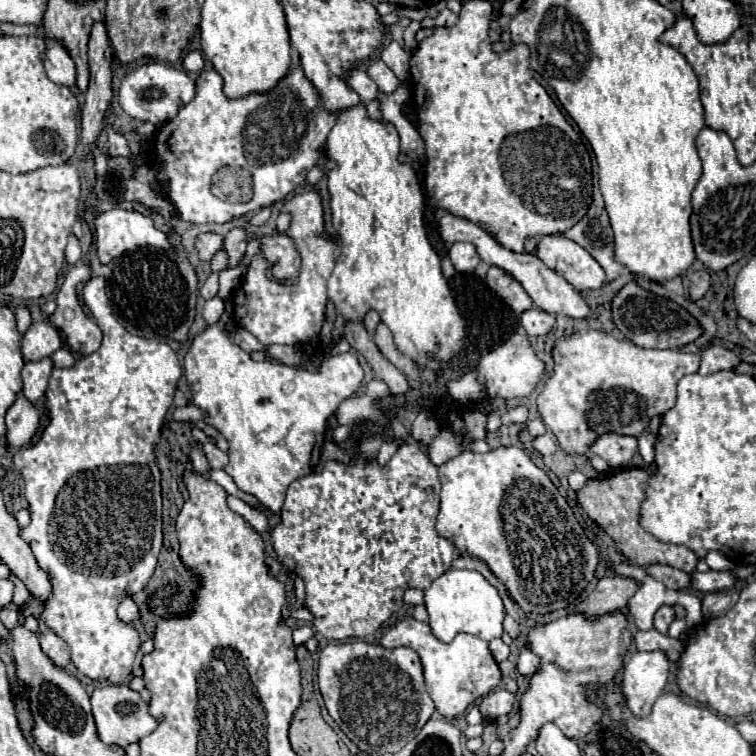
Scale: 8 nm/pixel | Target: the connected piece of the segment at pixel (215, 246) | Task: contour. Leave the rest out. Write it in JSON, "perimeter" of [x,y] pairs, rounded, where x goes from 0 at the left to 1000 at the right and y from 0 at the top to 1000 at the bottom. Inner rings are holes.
{"perimeter":[[[265,310],[259,317],[259,328],[265,333],[265,344],[280,344],[283,333],[294,328],[296,315],[288,310]]]}

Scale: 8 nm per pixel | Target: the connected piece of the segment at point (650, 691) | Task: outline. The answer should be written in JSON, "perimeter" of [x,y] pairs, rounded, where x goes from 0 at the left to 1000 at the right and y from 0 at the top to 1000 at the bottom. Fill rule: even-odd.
{"perimeter":[[[860,860],[860,862],[841,862],[825,881],[823,892],[823,915],[828,915],[828,929],[833,931],[833,939],[841,947],[854,947],[860,942],[865,926],[878,915],[881,899],[884,899],[886,876],[878,860]]]}

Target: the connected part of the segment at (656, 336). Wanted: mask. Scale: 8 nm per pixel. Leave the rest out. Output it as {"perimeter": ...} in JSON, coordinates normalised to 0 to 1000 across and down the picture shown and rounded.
{"perimeter":[[[841,373],[828,376],[810,397],[810,421],[820,439],[849,460],[902,460],[931,442],[923,423],[907,407],[892,397],[857,386]]]}

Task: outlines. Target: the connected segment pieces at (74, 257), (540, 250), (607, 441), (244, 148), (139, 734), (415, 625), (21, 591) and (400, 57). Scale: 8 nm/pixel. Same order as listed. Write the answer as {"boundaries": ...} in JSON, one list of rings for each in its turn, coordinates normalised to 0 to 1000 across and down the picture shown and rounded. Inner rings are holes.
{"boundaries":[[[[93,312],[93,315],[90,315],[90,323],[87,323],[85,336],[87,336],[87,347],[90,347],[90,349],[101,349],[103,344],[108,344],[106,320],[103,320],[103,315],[101,315],[101,312]]],[[[720,312],[709,328],[709,339],[767,386],[796,381],[802,373],[796,352],[749,312]]],[[[804,571],[791,577],[780,590],[780,595],[794,606],[799,606],[807,614],[807,619],[823,619],[833,614],[836,603],[844,595],[844,587],[839,577],[820,577],[820,574]]],[[[397,87],[386,90],[386,95],[368,108],[368,114],[352,124],[328,124],[325,130],[304,132],[294,122],[294,103],[286,93],[267,93],[259,106],[259,127],[238,143],[230,159],[214,167],[212,177],[206,180],[206,201],[214,212],[212,222],[212,241],[206,243],[209,251],[220,254],[225,267],[233,272],[238,291],[272,296],[272,294],[304,294],[315,286],[328,280],[344,278],[349,272],[360,272],[376,265],[392,246],[397,246],[405,235],[405,228],[418,220],[426,209],[426,196],[437,169],[442,167],[444,153],[431,148],[415,122],[415,114],[405,106]],[[294,220],[317,220],[333,228],[333,249],[336,257],[328,267],[296,267],[286,262],[278,251],[280,233]]],[[[161,905],[127,910],[122,915],[122,944],[127,952],[130,974],[138,984],[156,984],[156,987],[177,984],[190,974],[196,974],[198,968],[204,968],[204,963],[212,958],[212,952],[206,952],[198,944],[196,931],[188,926],[188,921]]],[[[537,817],[532,823],[526,823],[524,828],[519,828],[503,847],[503,852],[508,857],[521,857],[521,854],[540,854],[545,860],[553,862],[558,884],[561,884],[561,899],[563,899],[563,913],[569,918],[569,923],[577,931],[577,939],[598,952],[608,944],[614,944],[619,939],[619,934],[624,934],[632,923],[638,923],[640,918],[646,918],[648,913],[659,910],[664,902],[664,892],[661,884],[653,873],[653,868],[648,865],[646,849],[640,849],[632,841],[622,841],[622,839],[608,839],[603,841],[595,852],[582,849],[566,825],[553,823],[548,817]]],[[[16,759],[13,762],[13,767],[21,772],[21,780],[19,780],[19,799],[24,799],[24,802],[32,802],[34,796],[37,796],[37,791],[40,791],[40,783],[34,780],[34,775]]],[[[516,56],[516,58],[511,58],[508,63],[505,63],[505,71],[503,71],[503,77],[505,77],[505,82],[534,108],[537,103],[540,103],[540,98],[542,98],[542,74],[537,71],[537,66],[526,58],[526,56]]]]}

